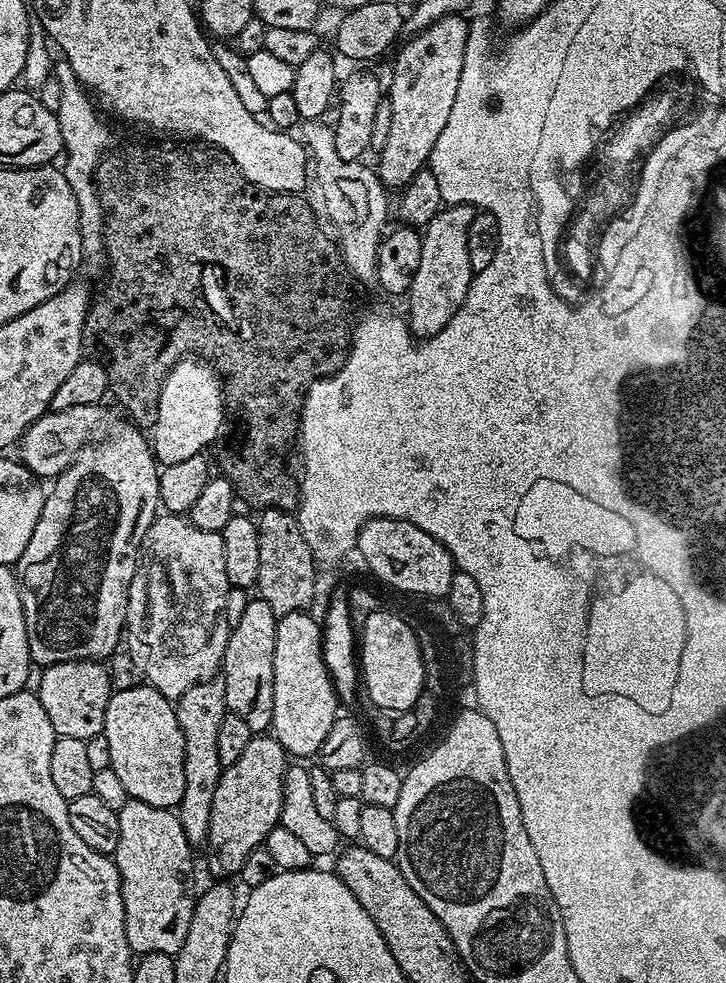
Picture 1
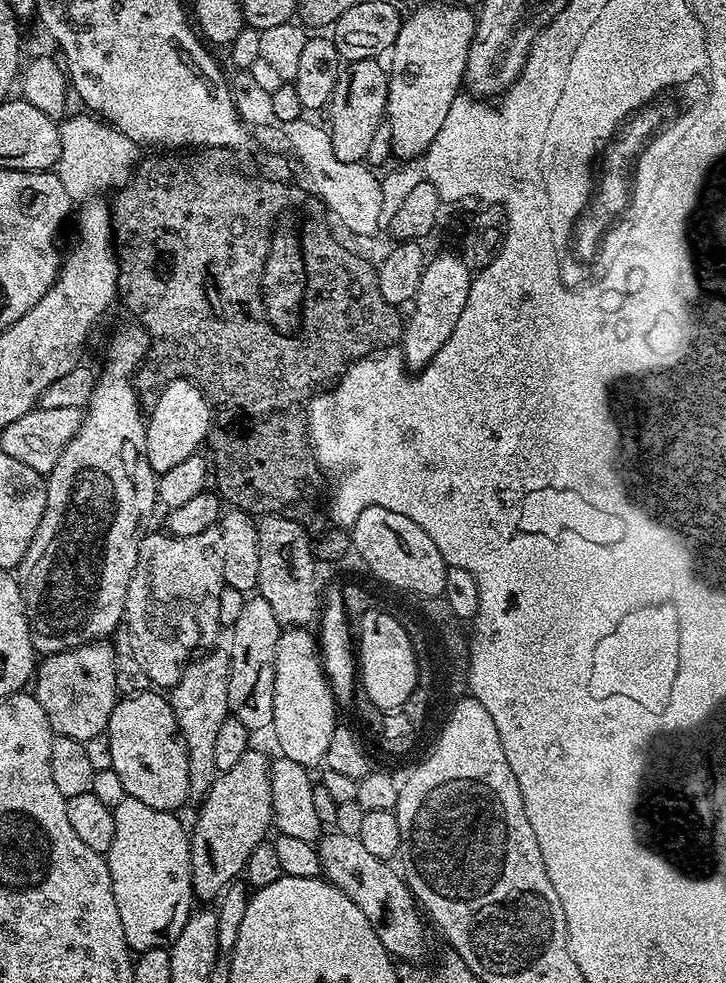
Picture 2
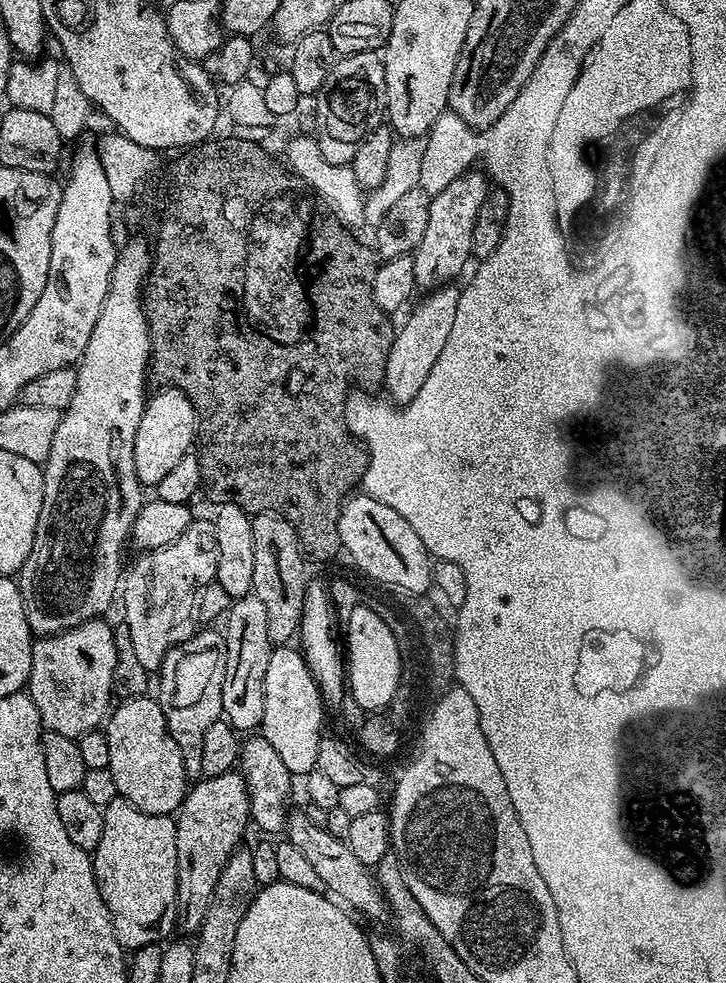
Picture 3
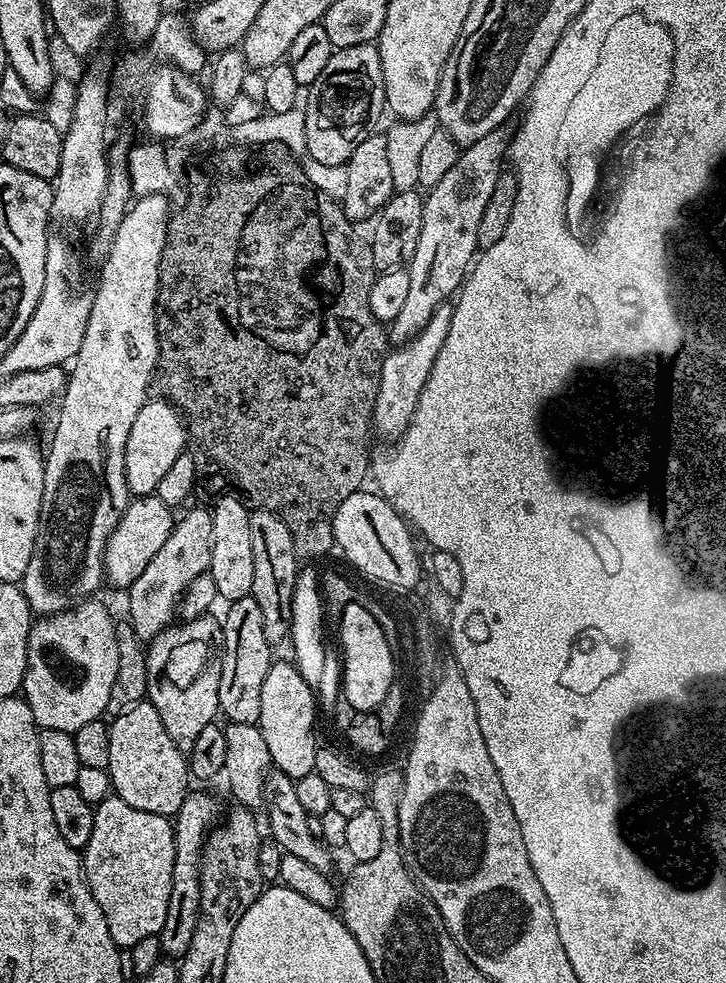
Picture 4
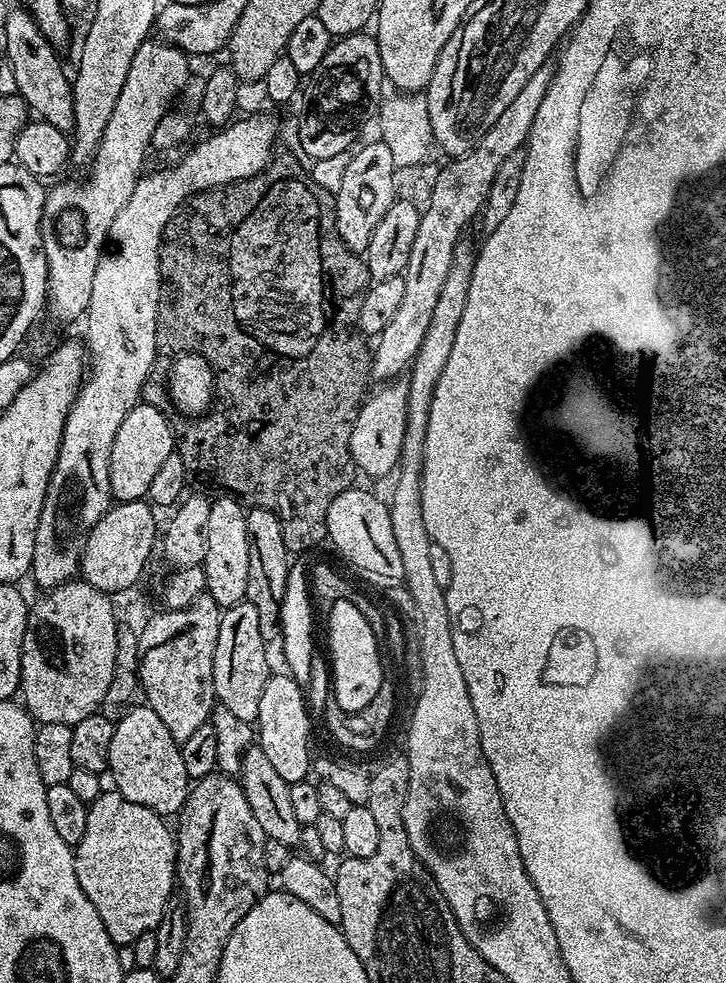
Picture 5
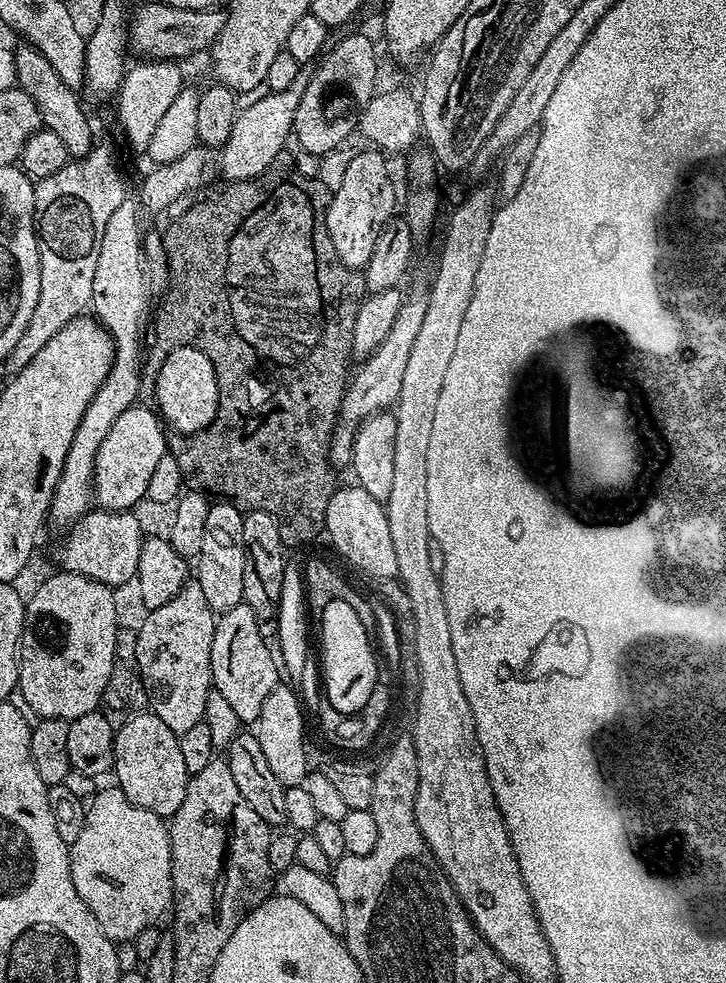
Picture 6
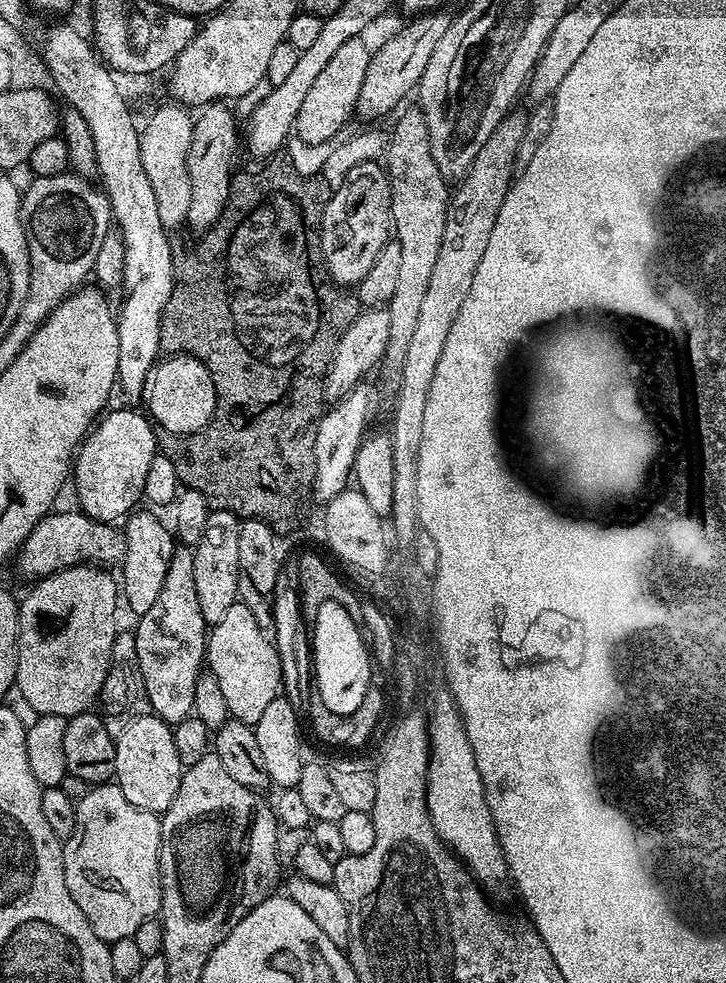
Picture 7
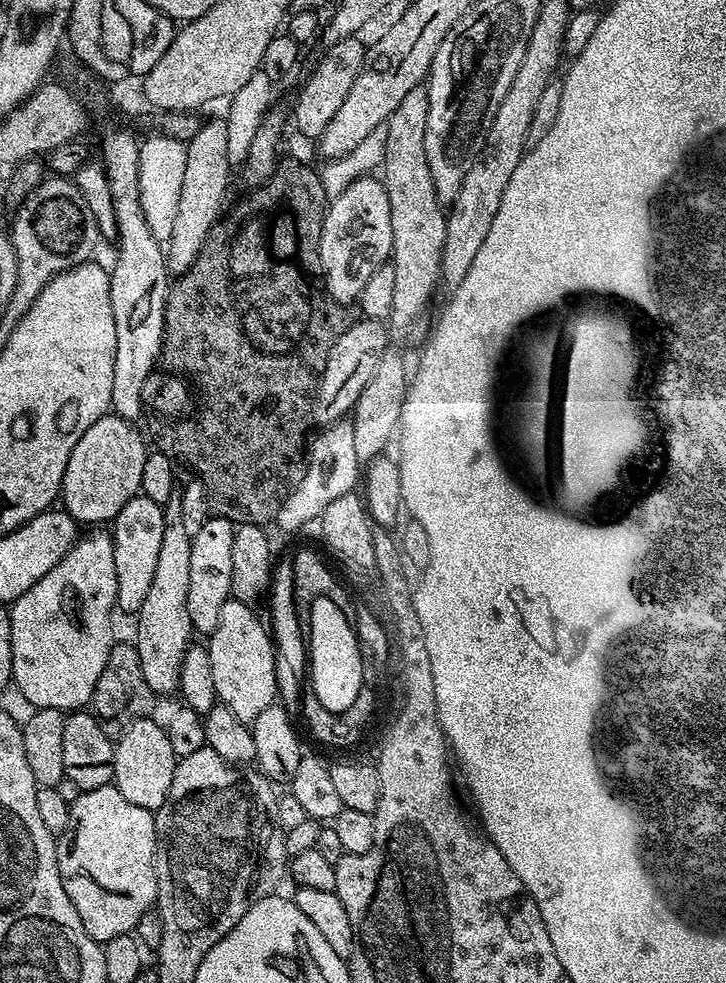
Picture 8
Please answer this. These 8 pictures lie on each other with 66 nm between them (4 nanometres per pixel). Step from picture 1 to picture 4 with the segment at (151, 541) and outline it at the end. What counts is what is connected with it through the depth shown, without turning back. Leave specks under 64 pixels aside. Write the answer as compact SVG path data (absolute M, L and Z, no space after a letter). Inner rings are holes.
M207 507L192 508L172 526L170 538L166 538L162 550L150 558L146 570L126 589L128 596L127 619L131 620L136 637L150 642L163 628L173 623L174 613L191 583L201 579L210 566L210 554L214 546L212 513Z

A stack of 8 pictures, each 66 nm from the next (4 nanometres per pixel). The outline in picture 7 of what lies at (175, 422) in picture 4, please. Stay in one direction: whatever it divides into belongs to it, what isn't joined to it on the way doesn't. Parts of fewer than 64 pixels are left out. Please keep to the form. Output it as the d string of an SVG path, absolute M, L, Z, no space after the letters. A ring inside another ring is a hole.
M114 408L84 437L84 443L74 457L74 480L76 476L79 511L97 522L123 521L139 505L136 503L141 503L146 486L146 473L150 470L150 462L154 462L158 454L158 435L156 436L157 429L153 421L143 411L140 413L132 408Z

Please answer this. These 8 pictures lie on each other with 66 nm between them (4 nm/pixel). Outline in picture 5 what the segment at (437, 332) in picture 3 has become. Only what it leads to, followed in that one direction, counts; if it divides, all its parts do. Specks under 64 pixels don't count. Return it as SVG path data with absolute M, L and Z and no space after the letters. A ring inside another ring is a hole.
M393 378L381 383L379 387L376 393L373 391L360 405L350 434L350 452L352 461L363 475L365 472L368 476L391 477L400 463L402 438L406 432L408 381L404 378Z

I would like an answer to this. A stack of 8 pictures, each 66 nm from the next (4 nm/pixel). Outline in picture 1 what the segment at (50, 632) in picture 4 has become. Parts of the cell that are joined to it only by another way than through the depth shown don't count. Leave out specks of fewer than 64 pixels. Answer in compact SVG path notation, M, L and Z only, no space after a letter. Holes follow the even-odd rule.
M75 660L47 665L40 676L38 695L42 710L50 717L57 736L89 740L101 735L106 722L106 706L113 694L112 677L99 660Z

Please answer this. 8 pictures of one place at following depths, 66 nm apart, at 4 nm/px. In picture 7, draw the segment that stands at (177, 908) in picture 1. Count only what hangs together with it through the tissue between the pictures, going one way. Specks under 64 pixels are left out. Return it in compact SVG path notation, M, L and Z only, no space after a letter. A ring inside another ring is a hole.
M105 782L89 787L86 798L76 801L76 821L74 822L74 834L63 841L64 850L64 873L66 874L66 890L70 890L70 898L78 902L78 910L86 914L86 922L94 926L94 934L106 942L113 942L118 939L130 939L135 937L138 926L142 922L153 919L160 911L160 899L162 898L162 886L160 885L160 816L150 810L138 810L138 806L126 802L126 794L115 782Z

